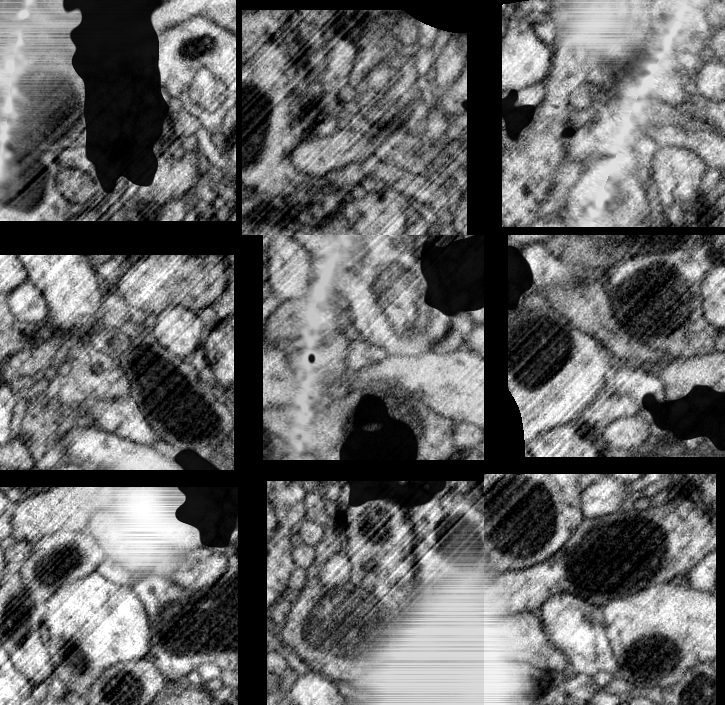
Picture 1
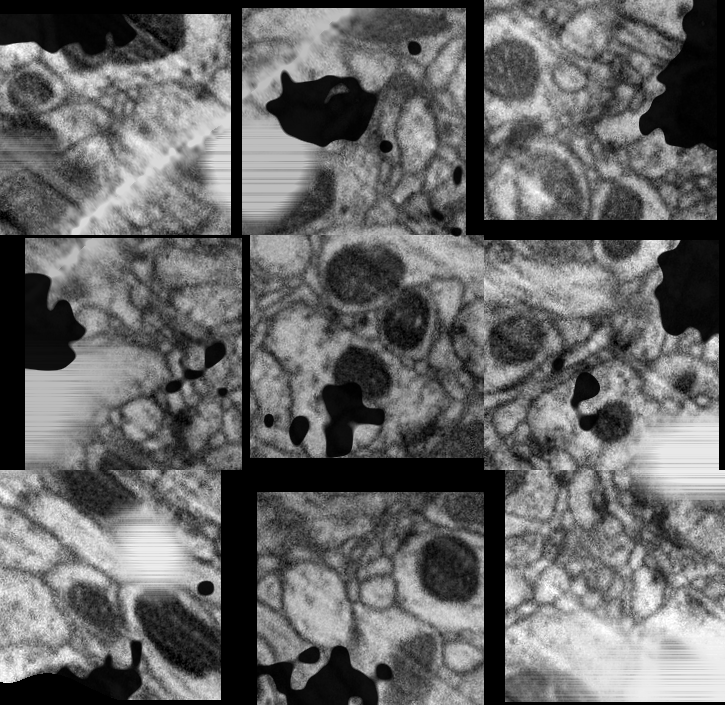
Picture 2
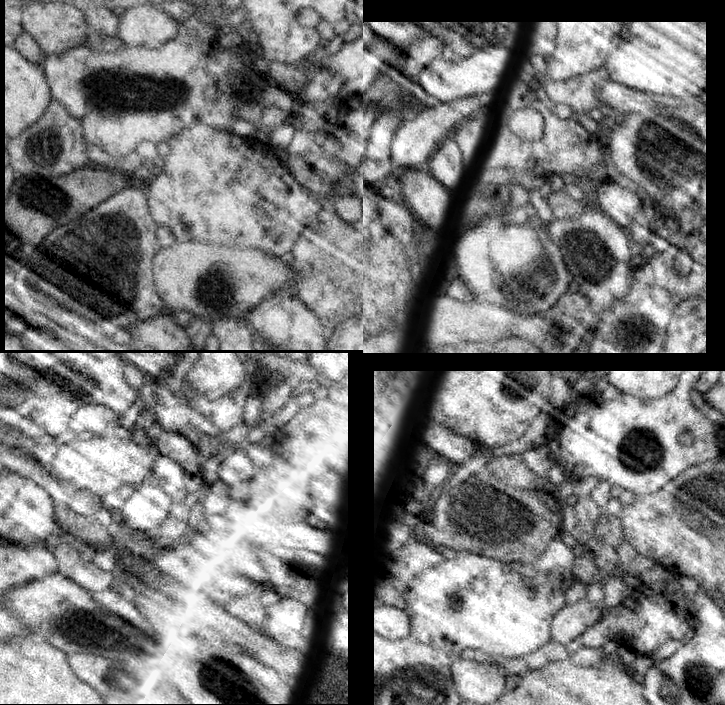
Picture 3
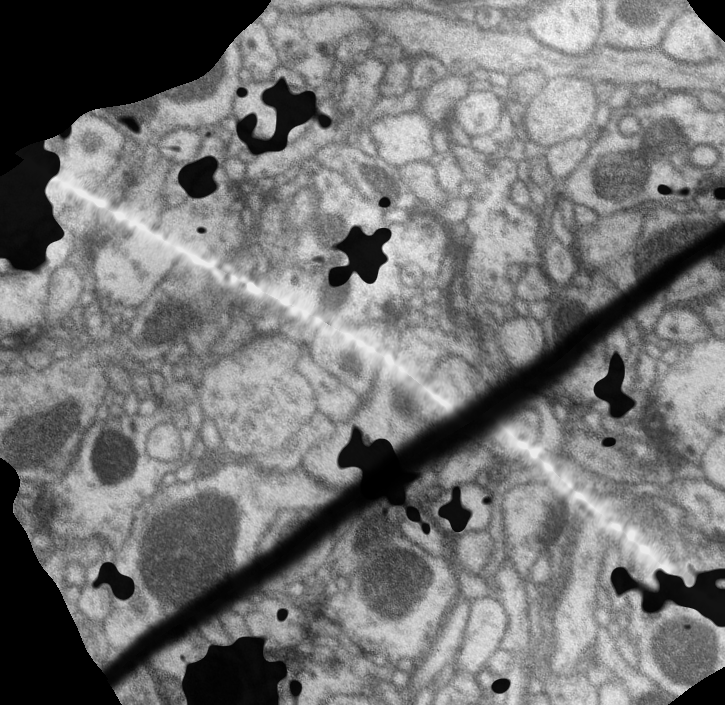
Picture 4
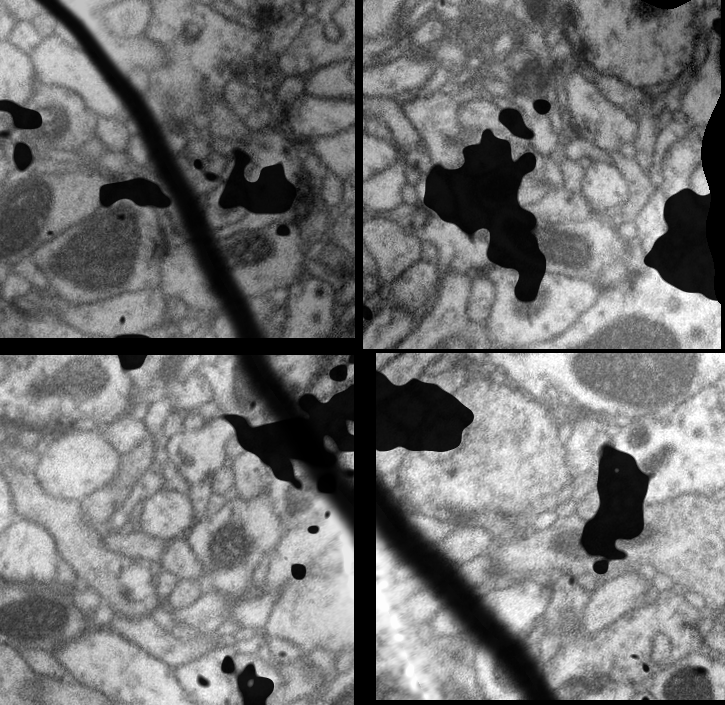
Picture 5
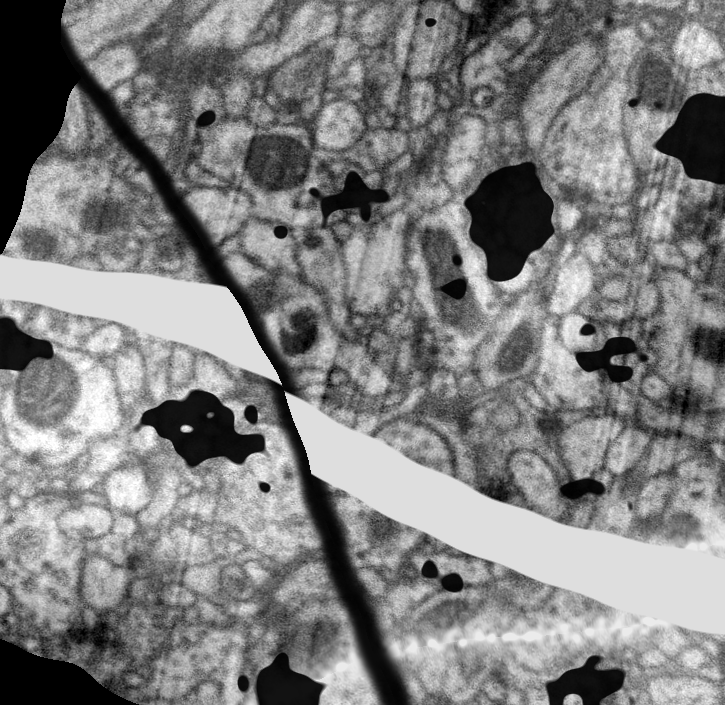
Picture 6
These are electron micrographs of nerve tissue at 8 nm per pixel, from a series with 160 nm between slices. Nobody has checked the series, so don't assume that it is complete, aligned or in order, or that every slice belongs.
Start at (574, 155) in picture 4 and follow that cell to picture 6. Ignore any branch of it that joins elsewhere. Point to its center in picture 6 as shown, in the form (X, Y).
(420, 104)

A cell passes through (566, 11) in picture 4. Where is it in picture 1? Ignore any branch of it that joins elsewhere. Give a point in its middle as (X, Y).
(56, 265)

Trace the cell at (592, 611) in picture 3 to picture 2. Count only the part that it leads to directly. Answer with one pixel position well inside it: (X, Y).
(555, 581)

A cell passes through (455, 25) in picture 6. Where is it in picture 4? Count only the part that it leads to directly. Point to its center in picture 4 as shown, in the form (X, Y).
(565, 108)

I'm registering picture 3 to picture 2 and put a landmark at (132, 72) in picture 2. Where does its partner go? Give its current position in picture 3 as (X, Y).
(156, 129)

